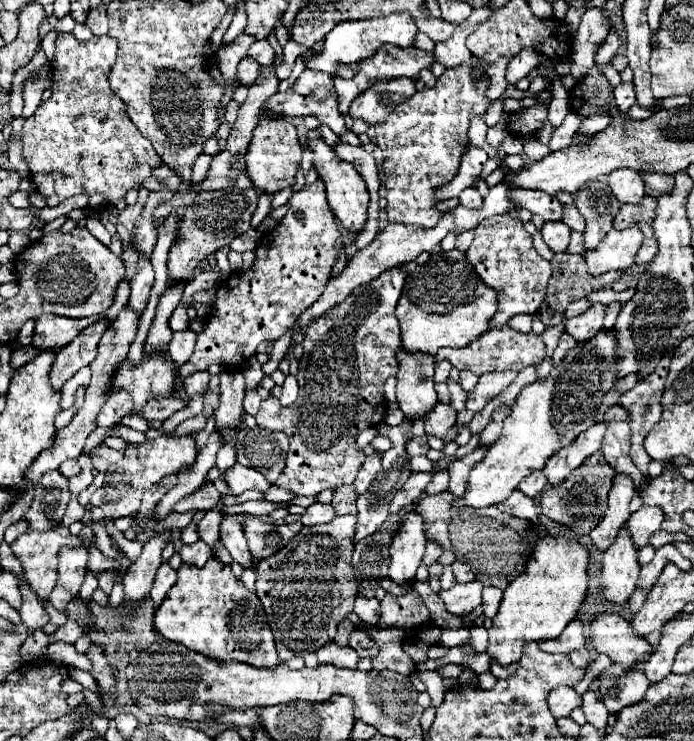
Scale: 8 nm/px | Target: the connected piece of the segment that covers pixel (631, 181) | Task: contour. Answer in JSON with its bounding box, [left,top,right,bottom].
[609,169,645,203]

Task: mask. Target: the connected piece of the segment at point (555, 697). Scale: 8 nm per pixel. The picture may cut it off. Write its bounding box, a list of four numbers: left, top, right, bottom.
[547,687,581,717]

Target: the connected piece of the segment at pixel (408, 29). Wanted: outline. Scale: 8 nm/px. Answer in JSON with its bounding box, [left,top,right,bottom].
[307,13,417,77]

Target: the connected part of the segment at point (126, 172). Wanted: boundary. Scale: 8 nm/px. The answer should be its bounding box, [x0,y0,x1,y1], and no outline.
[23,33,163,211]

